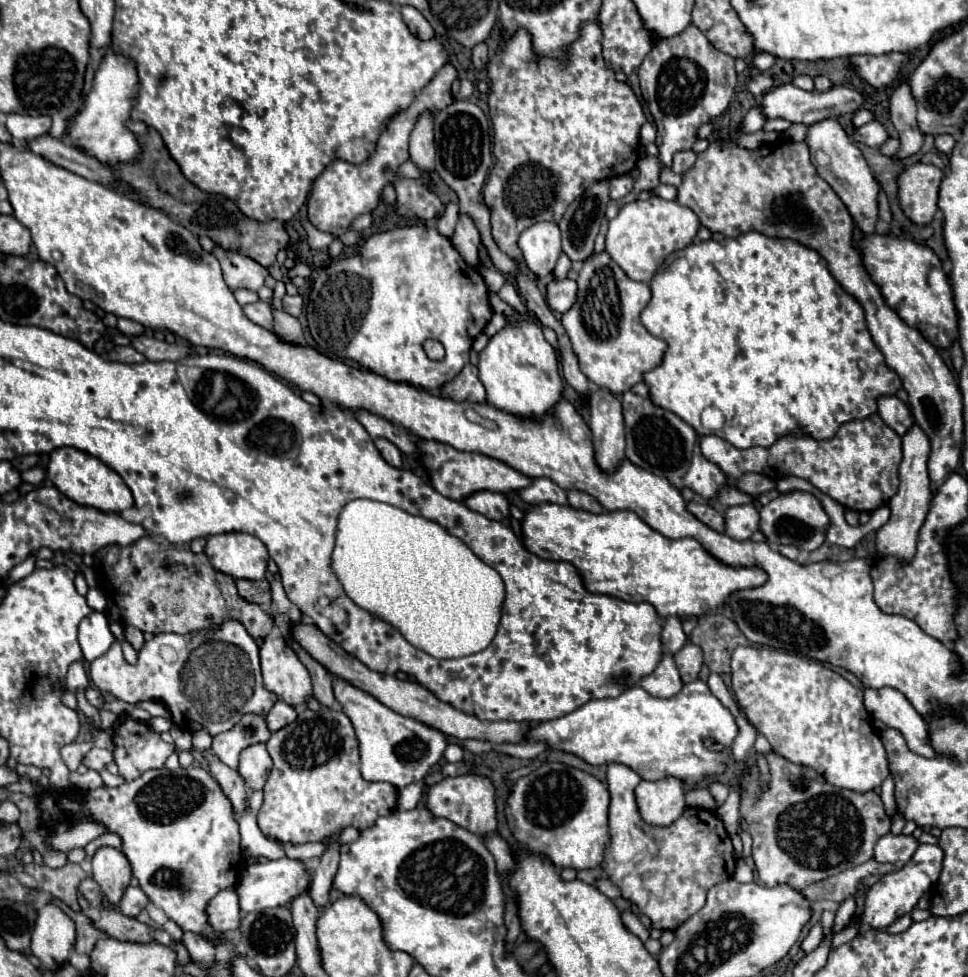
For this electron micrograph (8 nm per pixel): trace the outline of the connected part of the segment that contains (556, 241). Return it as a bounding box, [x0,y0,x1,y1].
[519,222,561,276]

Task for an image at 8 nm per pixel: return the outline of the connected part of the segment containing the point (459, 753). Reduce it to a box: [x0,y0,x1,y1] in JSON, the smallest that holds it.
[444,744,463,762]

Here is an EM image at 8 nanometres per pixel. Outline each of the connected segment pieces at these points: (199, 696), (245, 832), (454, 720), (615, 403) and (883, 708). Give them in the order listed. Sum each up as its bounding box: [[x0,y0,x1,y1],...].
[[89,622,277,736],[239,792,283,860],[291,622,529,744],[589,390,625,474],[865,688,933,756]]

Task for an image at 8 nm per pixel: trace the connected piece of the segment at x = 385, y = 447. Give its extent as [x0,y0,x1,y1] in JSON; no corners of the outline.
[375,438,401,468]

